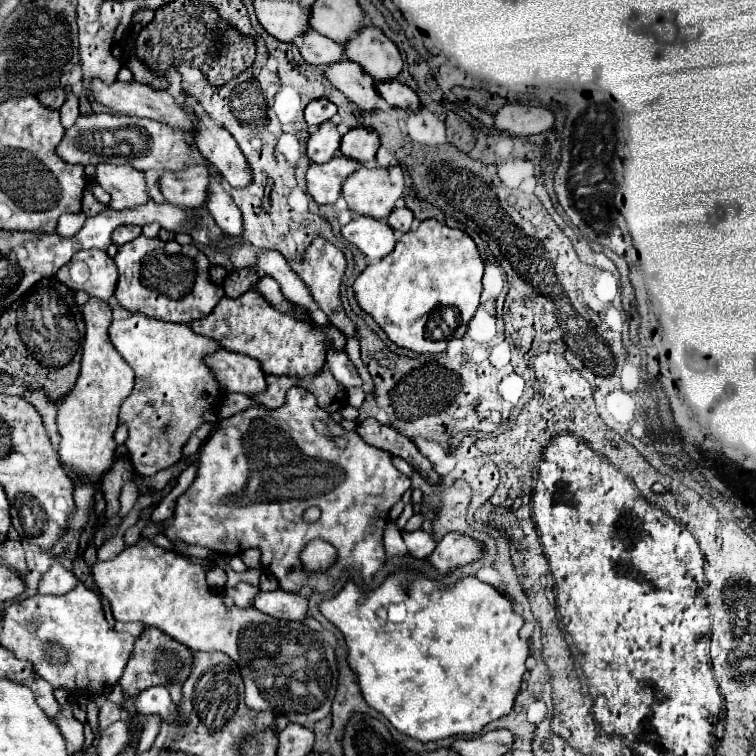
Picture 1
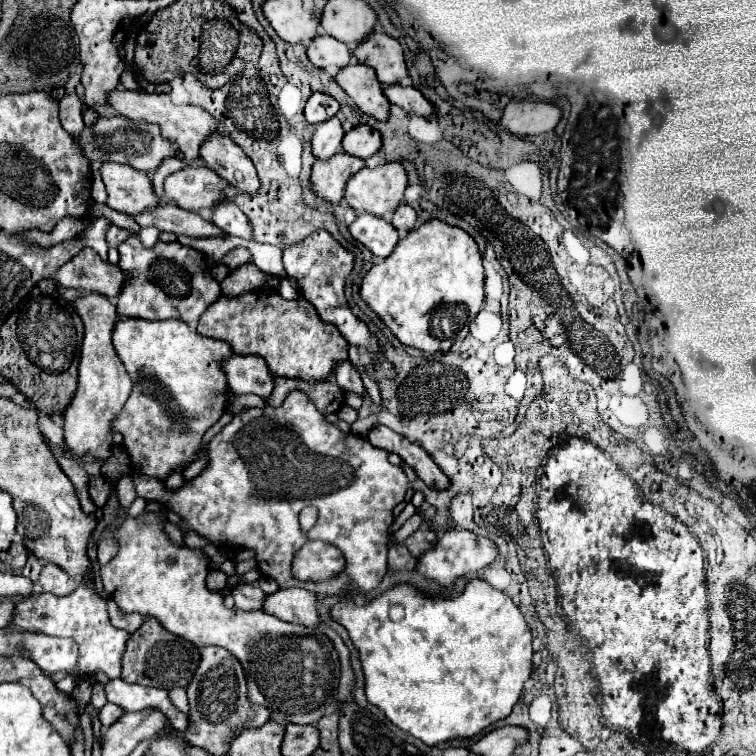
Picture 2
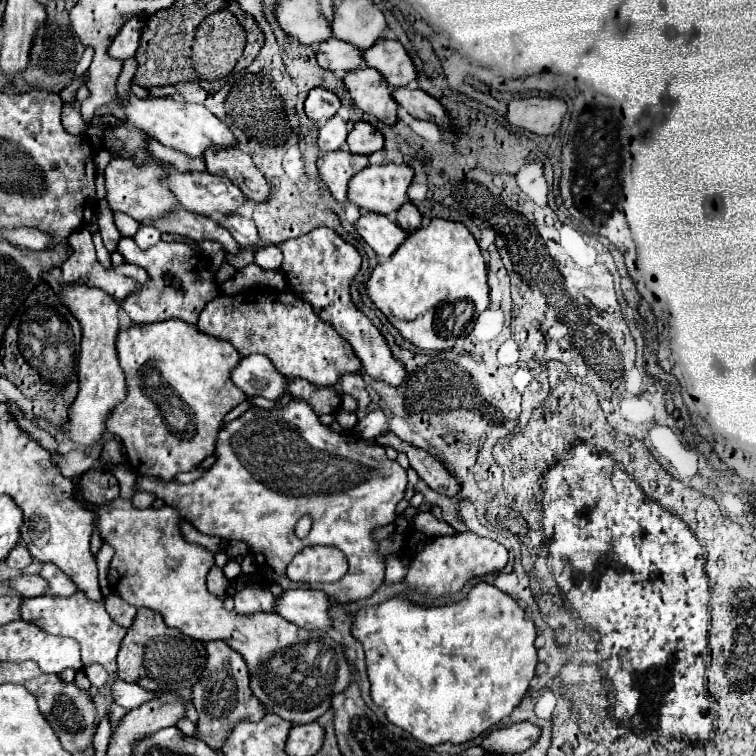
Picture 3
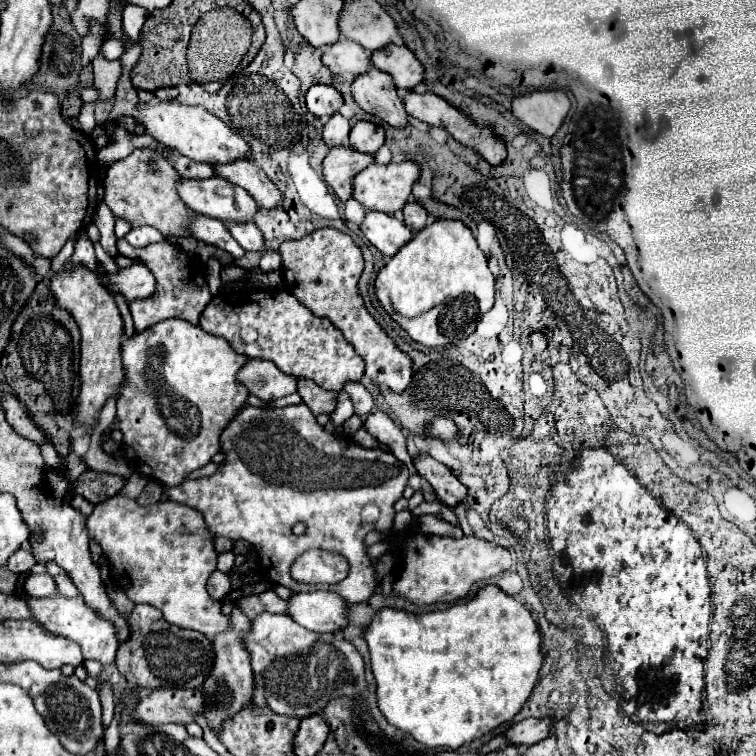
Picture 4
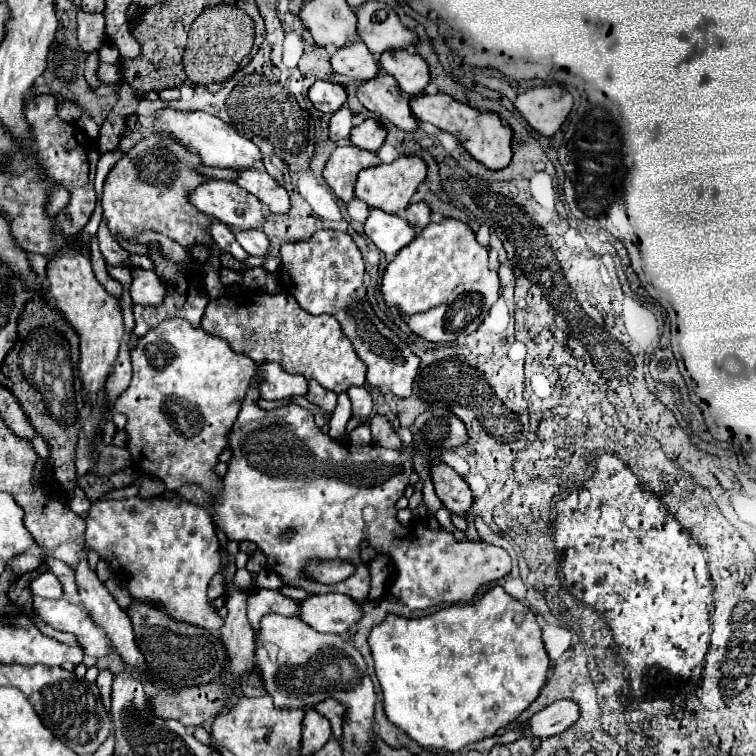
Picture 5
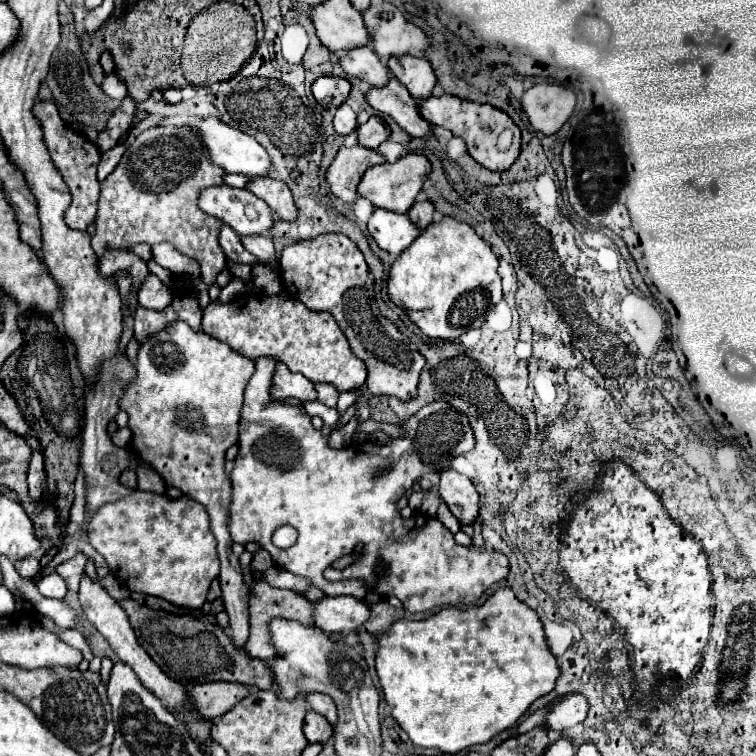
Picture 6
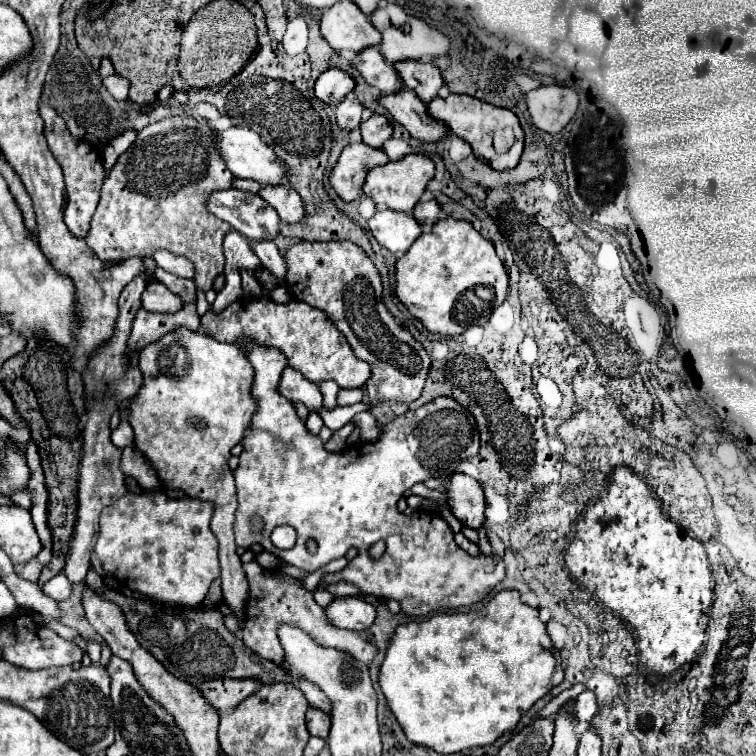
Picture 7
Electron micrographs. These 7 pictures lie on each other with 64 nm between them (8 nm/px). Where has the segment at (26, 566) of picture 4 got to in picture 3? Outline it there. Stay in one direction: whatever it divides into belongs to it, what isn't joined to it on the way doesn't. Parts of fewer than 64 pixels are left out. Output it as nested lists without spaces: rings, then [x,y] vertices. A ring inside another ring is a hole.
[[[24,544],[14,546],[12,552],[10,552],[8,558],[6,558],[6,564],[8,564],[10,568],[16,568],[16,570],[26,568],[30,562],[32,562],[32,556],[30,556],[30,552],[28,552],[28,548],[26,548]]]

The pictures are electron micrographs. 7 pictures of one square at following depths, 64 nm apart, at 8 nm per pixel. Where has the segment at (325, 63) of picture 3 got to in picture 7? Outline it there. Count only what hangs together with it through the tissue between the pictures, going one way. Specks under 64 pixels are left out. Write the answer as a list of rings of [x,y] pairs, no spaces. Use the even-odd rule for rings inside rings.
[[[364,48],[360,50],[350,64],[362,74],[362,78],[378,88],[380,92],[392,92],[392,88],[402,88],[400,78],[396,78],[396,72],[392,66],[388,66],[384,62],[384,58],[380,56],[378,48]]]

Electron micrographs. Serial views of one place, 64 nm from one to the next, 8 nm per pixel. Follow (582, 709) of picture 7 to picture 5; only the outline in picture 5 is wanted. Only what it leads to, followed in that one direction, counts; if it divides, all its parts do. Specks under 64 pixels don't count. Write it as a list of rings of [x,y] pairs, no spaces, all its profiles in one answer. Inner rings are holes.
[[[556,700],[542,712],[534,714],[528,722],[522,724],[524,736],[532,740],[546,740],[554,734],[564,732],[568,724],[574,724],[578,716],[578,708],[574,700]]]

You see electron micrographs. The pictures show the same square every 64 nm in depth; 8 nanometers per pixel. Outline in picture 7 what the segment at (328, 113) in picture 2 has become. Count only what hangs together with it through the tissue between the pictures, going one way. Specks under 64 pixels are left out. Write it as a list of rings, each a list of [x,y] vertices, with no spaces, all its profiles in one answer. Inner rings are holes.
[[[326,70],[314,84],[314,94],[324,104],[340,102],[348,92],[352,92],[354,80],[342,70]]]

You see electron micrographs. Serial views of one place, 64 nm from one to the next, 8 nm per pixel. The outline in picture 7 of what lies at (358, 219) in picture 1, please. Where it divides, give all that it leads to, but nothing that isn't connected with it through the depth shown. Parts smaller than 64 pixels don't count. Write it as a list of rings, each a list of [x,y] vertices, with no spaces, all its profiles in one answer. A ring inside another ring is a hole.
[[[380,210],[368,220],[368,228],[380,246],[390,250],[392,254],[404,254],[412,242],[422,234],[420,224],[402,212]]]

